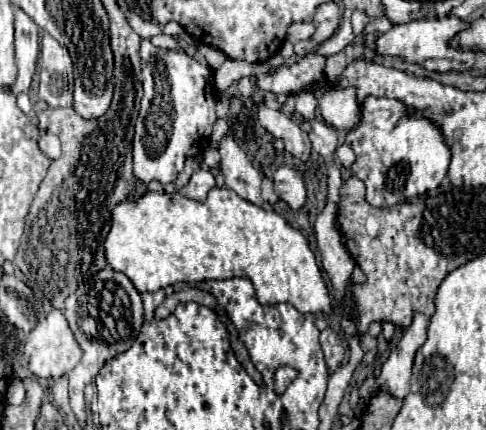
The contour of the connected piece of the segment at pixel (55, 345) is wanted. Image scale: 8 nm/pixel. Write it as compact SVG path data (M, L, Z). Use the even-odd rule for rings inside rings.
M52 310L44 320L40 320L36 324L36 328L30 332L30 336L26 340L24 358L28 360L30 374L34 374L38 378L58 380L58 378L62 378L64 374L68 374L70 370L76 368L76 364L82 358L82 350L80 350L80 344L74 338L74 334L70 334L68 322L66 322L66 318L60 310Z

